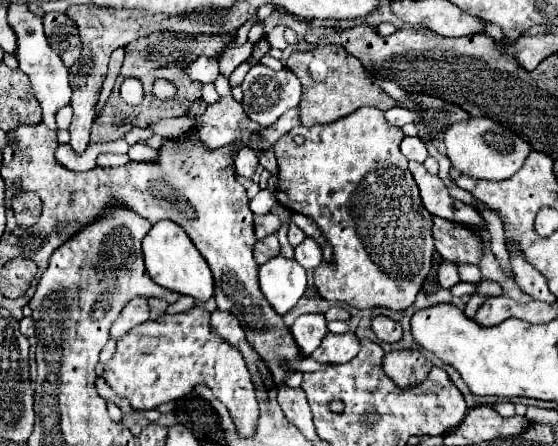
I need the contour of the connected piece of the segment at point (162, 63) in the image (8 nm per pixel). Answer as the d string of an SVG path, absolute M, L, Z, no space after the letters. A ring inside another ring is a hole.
M157 32L147 38L137 38L125 48L127 68L131 72L143 72L143 76L151 76L151 82L165 78L175 84L177 94L173 100L167 100L167 112L171 116L185 116L189 106L201 98L201 82L189 82L189 76L183 72L189 62L199 56L219 56L227 44L231 44L235 36L231 34L177 34L177 32Z

